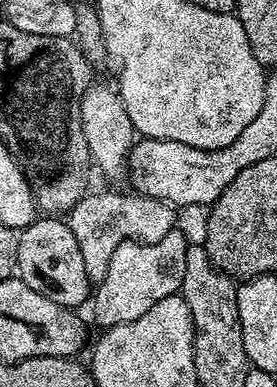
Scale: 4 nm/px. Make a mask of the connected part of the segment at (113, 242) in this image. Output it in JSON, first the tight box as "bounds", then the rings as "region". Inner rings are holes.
{"bounds":[69,190,176,284],"region":[[[99,190],[96,194],[84,194],[83,199],[69,211],[69,225],[77,240],[77,248],[81,248],[81,260],[85,260],[85,272],[92,283],[98,284],[105,272],[109,272],[109,260],[123,242],[156,242],[176,229],[175,214],[176,207],[171,203],[134,192],[118,194],[115,190]]]}

